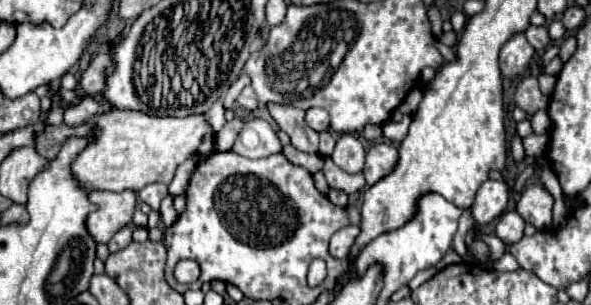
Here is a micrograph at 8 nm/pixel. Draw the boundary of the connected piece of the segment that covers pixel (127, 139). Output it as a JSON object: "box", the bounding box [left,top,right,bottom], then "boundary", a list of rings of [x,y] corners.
{"box":[36,110,214,192],"boundary":[[[130,110],[108,112],[108,114],[102,112],[78,128],[68,128],[66,124],[60,124],[58,128],[44,128],[44,132],[38,134],[38,144],[36,144],[38,152],[42,152],[42,156],[46,156],[48,160],[54,160],[58,148],[62,146],[62,140],[66,140],[68,136],[90,134],[90,122],[98,124],[102,128],[102,134],[84,152],[80,152],[72,164],[74,174],[88,190],[92,188],[92,190],[112,190],[112,192],[122,192],[122,190],[138,192],[152,182],[170,184],[176,168],[188,158],[192,158],[198,152],[200,144],[214,134],[204,114],[186,118],[154,118],[146,116],[144,112],[130,112]]]}

